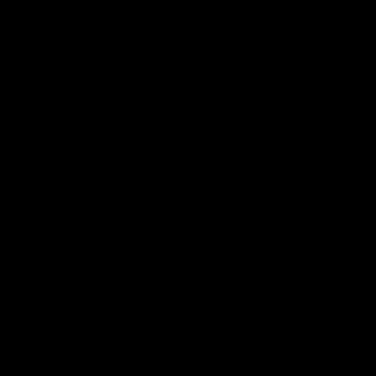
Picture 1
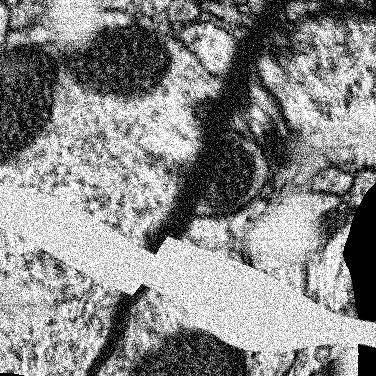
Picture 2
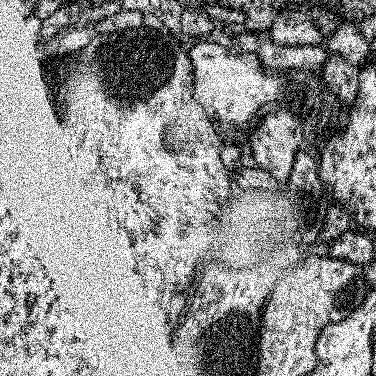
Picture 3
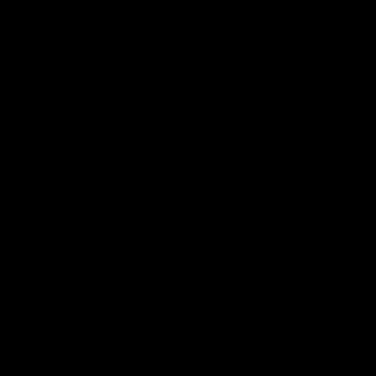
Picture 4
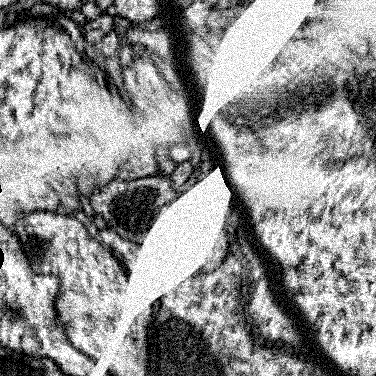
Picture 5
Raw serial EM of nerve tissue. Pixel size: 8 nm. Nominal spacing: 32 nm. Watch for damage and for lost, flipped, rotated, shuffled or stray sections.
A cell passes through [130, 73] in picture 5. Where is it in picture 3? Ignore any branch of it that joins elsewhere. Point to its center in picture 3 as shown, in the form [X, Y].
[277, 139]

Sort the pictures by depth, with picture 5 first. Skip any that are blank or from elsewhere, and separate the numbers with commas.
5, 2, 3

